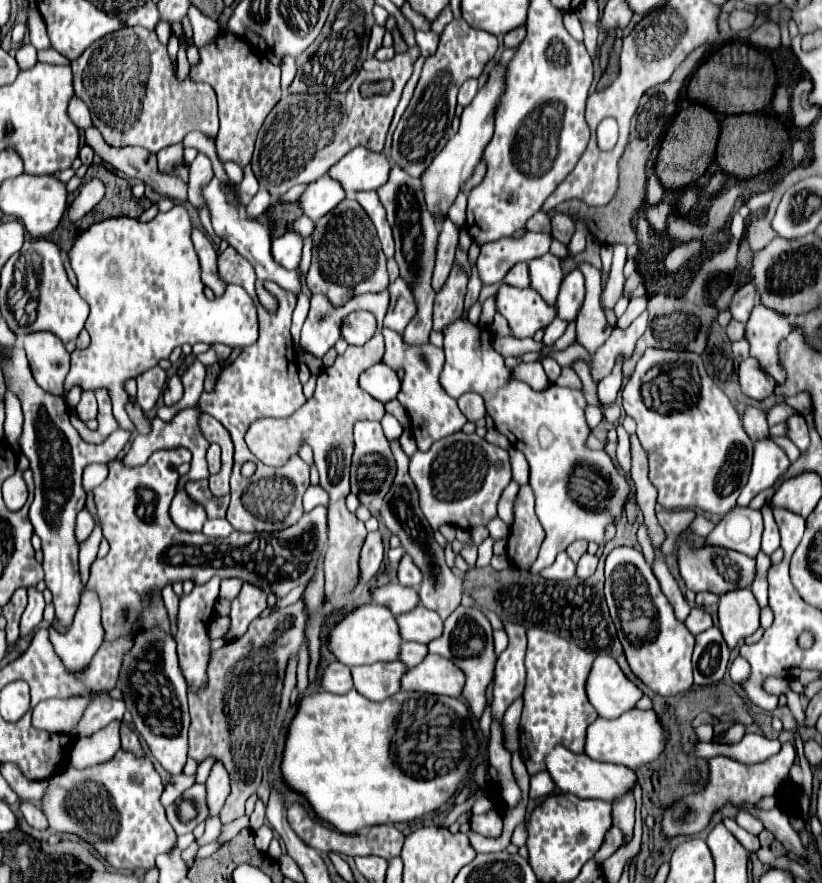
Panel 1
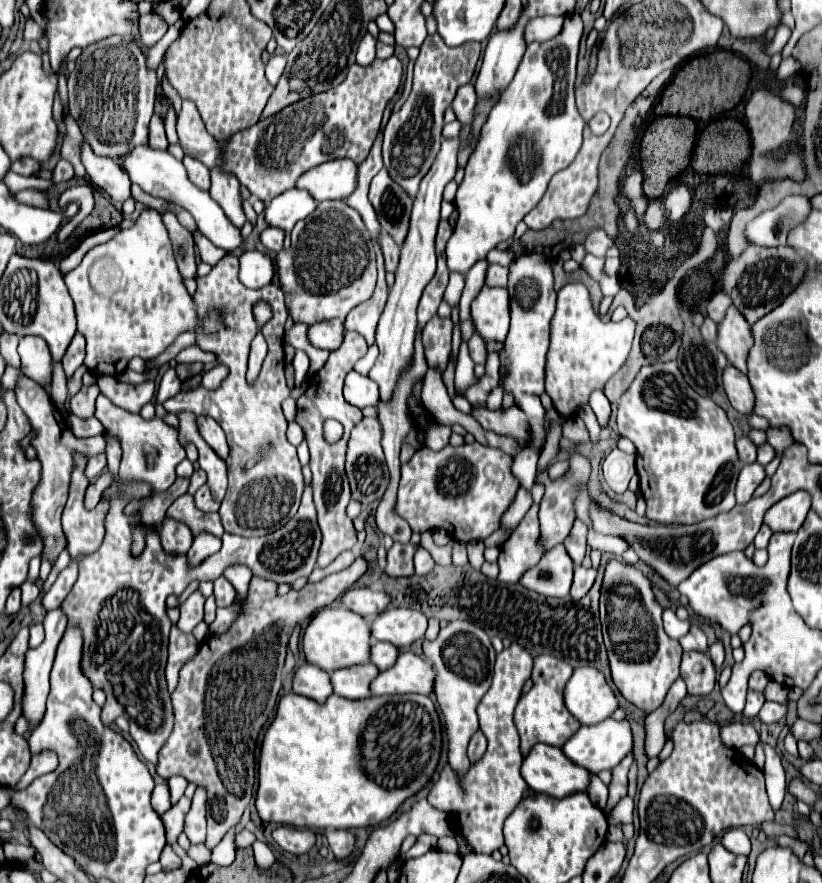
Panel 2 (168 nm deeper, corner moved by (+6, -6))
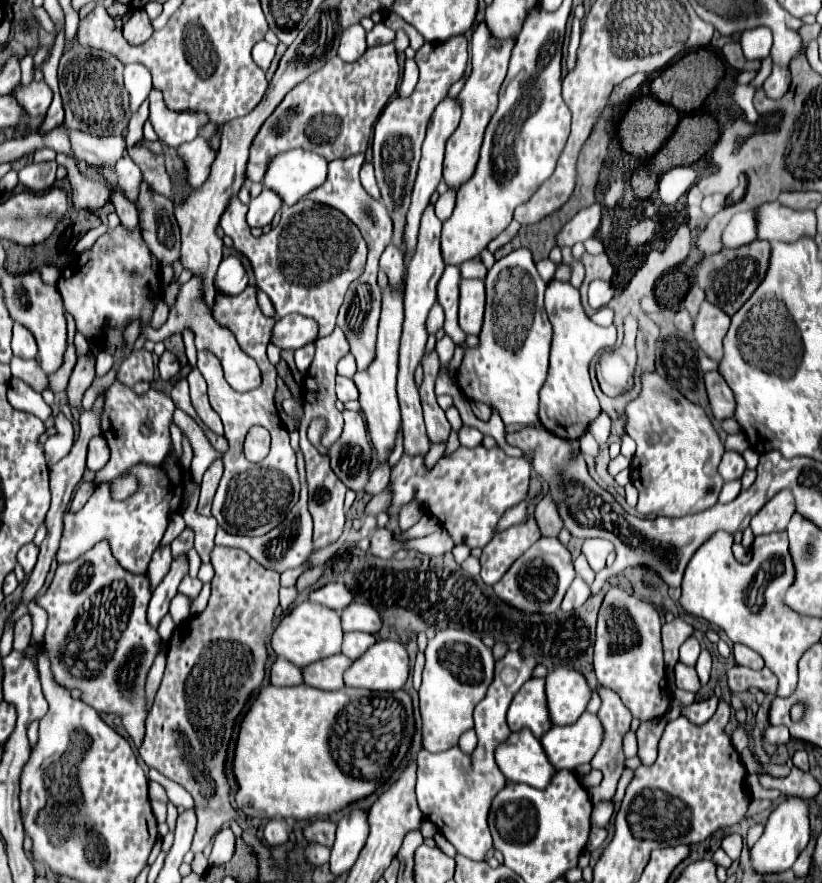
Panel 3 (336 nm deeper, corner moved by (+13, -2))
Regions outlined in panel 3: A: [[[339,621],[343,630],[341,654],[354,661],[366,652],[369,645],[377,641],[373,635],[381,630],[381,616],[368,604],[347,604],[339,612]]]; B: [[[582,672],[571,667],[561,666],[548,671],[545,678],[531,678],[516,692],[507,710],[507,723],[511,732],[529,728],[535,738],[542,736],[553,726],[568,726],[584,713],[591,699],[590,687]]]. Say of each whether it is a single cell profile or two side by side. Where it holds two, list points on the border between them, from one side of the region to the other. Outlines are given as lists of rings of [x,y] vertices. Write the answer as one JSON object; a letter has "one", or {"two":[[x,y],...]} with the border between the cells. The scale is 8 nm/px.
{"A":{"two":[[343,633],[356,630],[365,631],[372,635]]},"B":{"two":[[545,678],[546,711],[549,720],[553,724]]}}

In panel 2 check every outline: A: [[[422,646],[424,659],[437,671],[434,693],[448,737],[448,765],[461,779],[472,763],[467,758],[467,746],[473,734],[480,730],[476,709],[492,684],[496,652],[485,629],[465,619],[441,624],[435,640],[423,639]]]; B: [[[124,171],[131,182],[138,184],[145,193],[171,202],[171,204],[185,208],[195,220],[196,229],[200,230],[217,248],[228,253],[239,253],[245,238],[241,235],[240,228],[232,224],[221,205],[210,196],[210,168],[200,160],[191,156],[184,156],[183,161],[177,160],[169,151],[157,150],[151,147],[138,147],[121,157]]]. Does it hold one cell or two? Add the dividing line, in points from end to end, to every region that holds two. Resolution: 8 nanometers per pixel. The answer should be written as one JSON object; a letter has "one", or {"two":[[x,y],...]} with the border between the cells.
{"A":"one","B":{"two":[[183,161],[188,179],[199,187],[207,189]]}}

